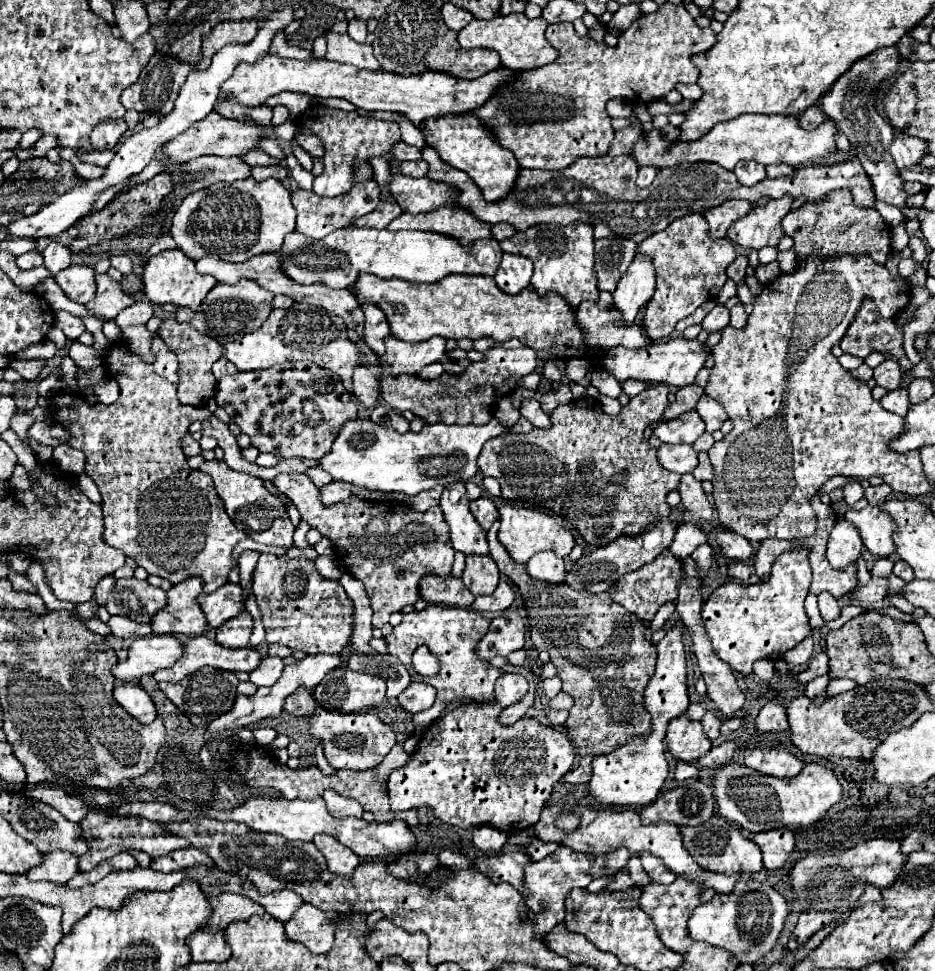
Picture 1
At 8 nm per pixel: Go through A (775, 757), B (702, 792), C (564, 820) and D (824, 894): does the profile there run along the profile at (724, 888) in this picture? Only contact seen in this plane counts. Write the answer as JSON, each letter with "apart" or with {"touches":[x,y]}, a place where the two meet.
{"A":"apart","B":{"touches":[655,822]},"C":{"touches":[563,829]},"D":"apart"}

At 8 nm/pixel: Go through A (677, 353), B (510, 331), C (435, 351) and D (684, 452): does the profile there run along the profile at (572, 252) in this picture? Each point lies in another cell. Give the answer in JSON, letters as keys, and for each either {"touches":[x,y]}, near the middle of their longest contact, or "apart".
{"A":"apart","B":{"touches":[555,292]},"C":"apart","D":"apart"}

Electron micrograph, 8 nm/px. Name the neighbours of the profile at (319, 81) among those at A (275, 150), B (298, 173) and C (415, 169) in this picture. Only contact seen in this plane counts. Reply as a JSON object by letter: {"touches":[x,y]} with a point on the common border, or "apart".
{"A":"apart","B":"apart","C":"apart"}

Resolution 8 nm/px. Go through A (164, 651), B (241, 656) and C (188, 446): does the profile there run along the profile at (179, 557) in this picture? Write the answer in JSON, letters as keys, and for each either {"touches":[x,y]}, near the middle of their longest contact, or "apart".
{"A":"apart","B":"apart","C":{"touches":[181,445]}}

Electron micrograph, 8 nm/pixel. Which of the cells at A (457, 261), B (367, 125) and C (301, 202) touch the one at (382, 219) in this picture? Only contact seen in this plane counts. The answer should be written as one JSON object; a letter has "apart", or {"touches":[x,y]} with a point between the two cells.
{"A":{"touches":[368,227]},"B":"apart","C":{"touches":[366,212]}}

